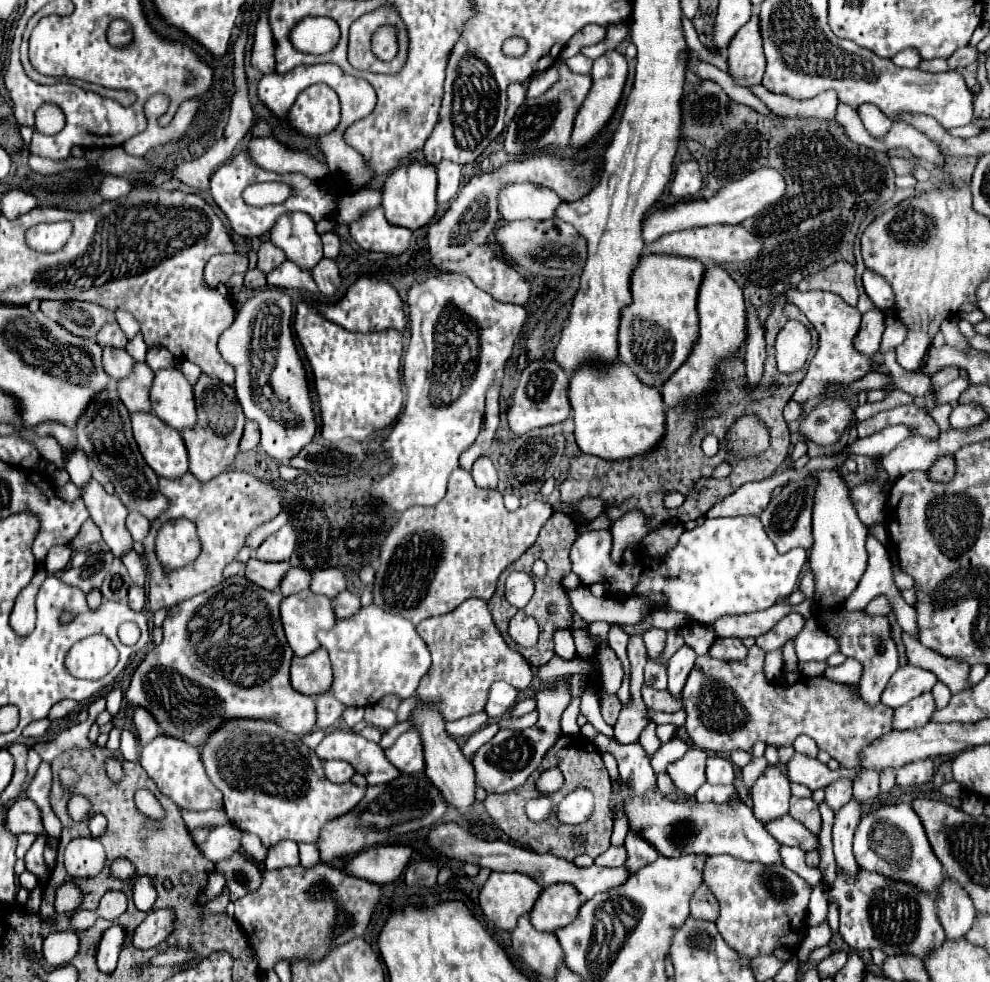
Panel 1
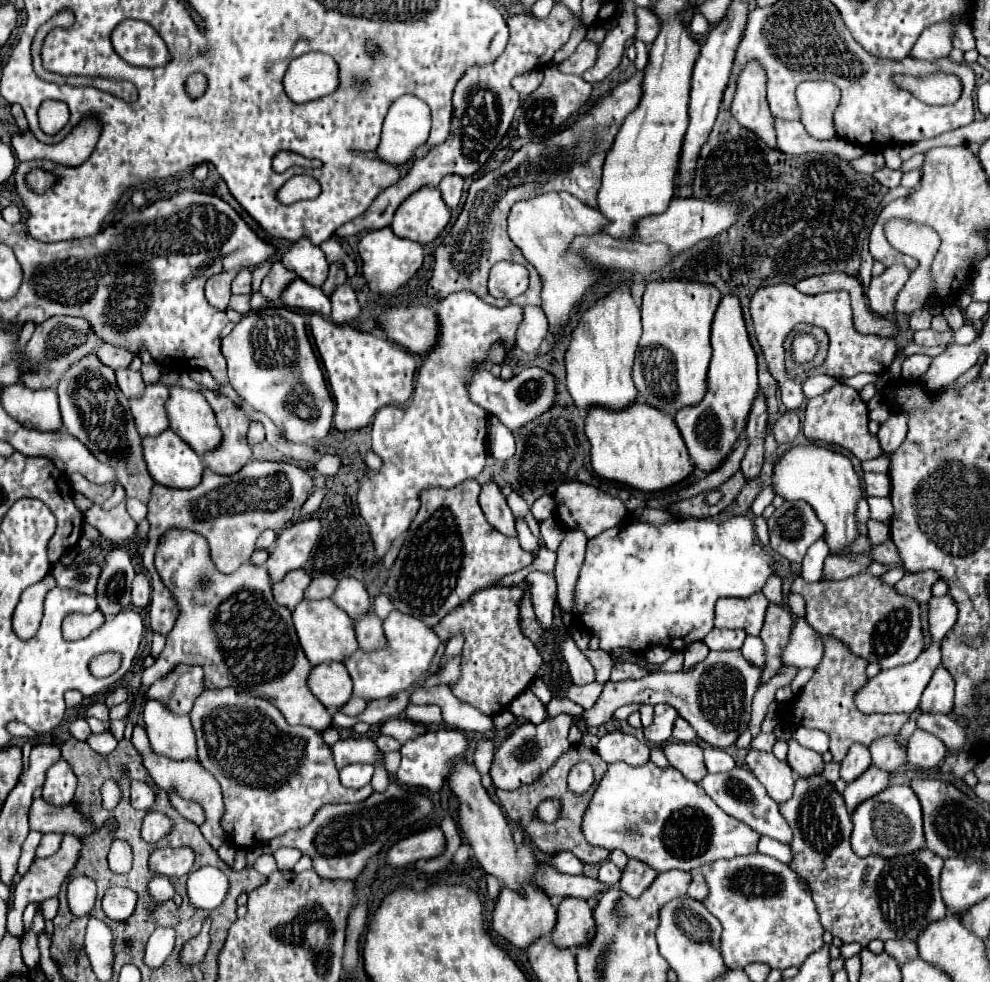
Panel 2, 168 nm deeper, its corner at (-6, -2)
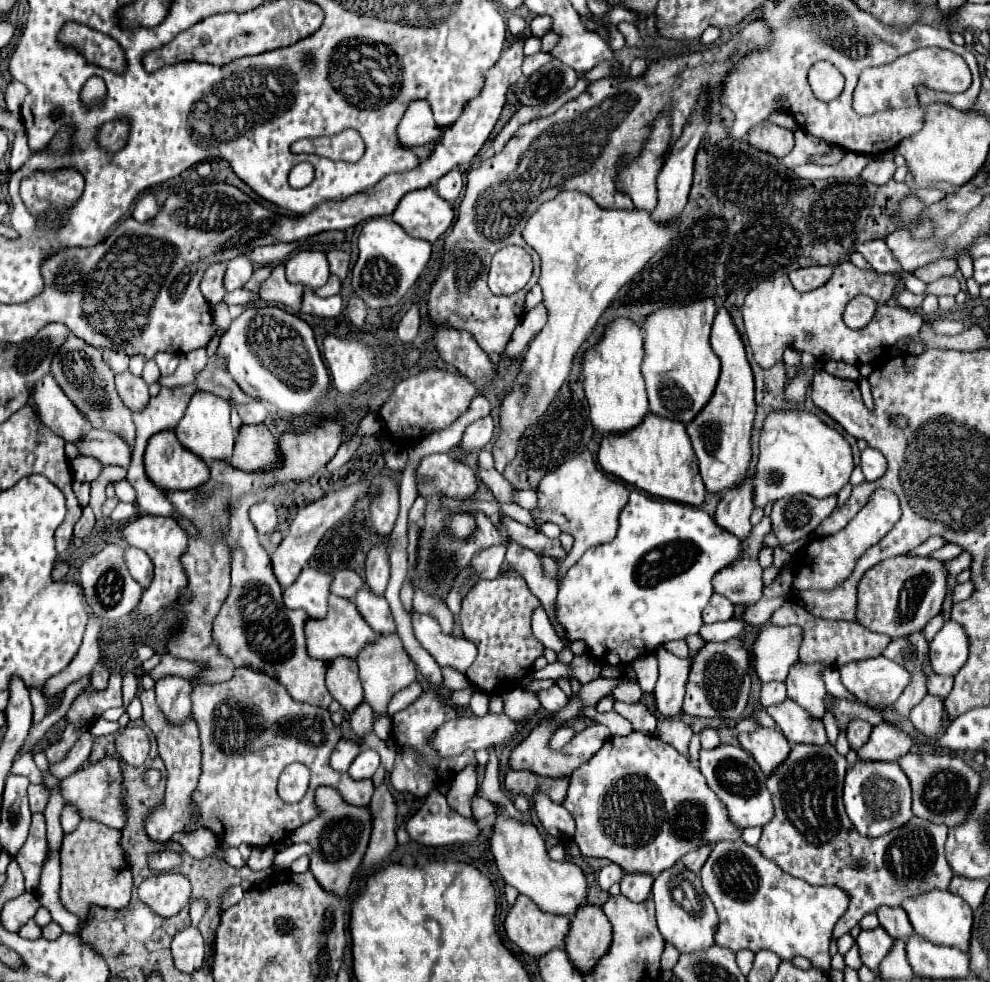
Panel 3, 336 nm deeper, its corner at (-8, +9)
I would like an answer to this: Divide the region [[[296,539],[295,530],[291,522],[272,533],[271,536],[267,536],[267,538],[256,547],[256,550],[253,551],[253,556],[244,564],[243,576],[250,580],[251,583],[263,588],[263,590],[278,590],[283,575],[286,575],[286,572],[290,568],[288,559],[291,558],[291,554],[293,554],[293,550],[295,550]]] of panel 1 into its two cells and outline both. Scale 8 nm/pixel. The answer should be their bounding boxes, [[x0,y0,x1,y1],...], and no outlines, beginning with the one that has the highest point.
[[253,522,296,562],[243,555,289,591]]

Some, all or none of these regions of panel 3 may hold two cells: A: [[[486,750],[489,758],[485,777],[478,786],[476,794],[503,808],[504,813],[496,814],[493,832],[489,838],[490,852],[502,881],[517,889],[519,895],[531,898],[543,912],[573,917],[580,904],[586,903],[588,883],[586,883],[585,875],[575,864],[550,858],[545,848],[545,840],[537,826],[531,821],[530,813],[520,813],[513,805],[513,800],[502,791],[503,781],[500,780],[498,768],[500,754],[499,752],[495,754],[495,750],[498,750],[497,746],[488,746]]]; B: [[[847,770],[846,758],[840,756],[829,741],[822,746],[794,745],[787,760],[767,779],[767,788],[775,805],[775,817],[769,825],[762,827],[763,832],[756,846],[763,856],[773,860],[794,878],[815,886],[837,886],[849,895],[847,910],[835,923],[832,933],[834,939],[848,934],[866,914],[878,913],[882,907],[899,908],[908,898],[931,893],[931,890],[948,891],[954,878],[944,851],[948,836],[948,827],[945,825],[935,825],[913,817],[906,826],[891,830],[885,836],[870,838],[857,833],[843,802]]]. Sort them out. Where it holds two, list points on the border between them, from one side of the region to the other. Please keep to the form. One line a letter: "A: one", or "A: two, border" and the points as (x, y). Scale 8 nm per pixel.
A: two, border (504, 813), (506, 812), (520, 820), (530, 821)
B: one

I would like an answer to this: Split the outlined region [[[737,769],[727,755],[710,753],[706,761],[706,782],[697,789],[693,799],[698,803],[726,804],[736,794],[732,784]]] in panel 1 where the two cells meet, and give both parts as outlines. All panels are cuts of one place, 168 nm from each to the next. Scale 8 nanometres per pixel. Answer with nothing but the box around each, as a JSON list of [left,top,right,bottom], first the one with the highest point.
[[706,753,737,785],[693,783,736,804]]

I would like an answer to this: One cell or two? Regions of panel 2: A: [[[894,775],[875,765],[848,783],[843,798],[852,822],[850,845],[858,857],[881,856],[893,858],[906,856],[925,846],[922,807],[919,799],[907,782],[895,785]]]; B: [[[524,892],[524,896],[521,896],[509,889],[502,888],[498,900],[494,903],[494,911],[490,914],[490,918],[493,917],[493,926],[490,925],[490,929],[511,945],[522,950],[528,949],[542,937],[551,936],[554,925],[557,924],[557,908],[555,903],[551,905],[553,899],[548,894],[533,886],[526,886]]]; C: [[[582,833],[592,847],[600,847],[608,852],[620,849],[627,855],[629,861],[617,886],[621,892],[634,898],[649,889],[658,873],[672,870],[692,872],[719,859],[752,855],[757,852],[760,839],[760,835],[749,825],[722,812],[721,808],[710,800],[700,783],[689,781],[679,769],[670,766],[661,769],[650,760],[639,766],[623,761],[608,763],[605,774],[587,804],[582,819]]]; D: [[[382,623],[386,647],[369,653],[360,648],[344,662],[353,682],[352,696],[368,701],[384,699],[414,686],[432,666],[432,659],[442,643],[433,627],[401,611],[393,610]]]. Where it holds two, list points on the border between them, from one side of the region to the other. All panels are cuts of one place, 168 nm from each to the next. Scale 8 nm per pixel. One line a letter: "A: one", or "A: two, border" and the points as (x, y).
A: two, border (892, 782), (863, 800), (849, 813)
B: one
C: two, border (629, 859), (635, 858), (644, 862), (657, 874)
D: one

